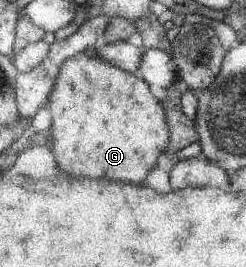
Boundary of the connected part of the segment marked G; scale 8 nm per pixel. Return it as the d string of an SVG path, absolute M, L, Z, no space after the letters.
M97 46L78 52L63 62L52 94L49 108L53 124L54 154L58 166L72 176L112 178L136 185L144 185L150 172L156 168L158 158L166 153L170 128L160 101L150 92L150 84L142 76L137 77L124 68L104 60L98 54Z

